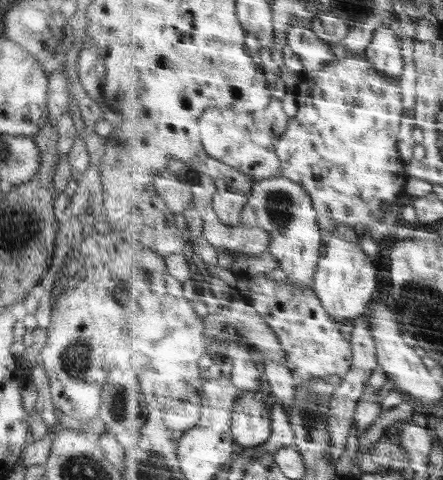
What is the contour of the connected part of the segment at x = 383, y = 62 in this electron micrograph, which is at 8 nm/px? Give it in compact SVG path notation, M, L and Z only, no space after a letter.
M380 28L376 32L374 44L368 48L370 61L377 70L386 74L396 74L392 78L402 78L404 73L404 44L398 36L398 32L389 28Z

